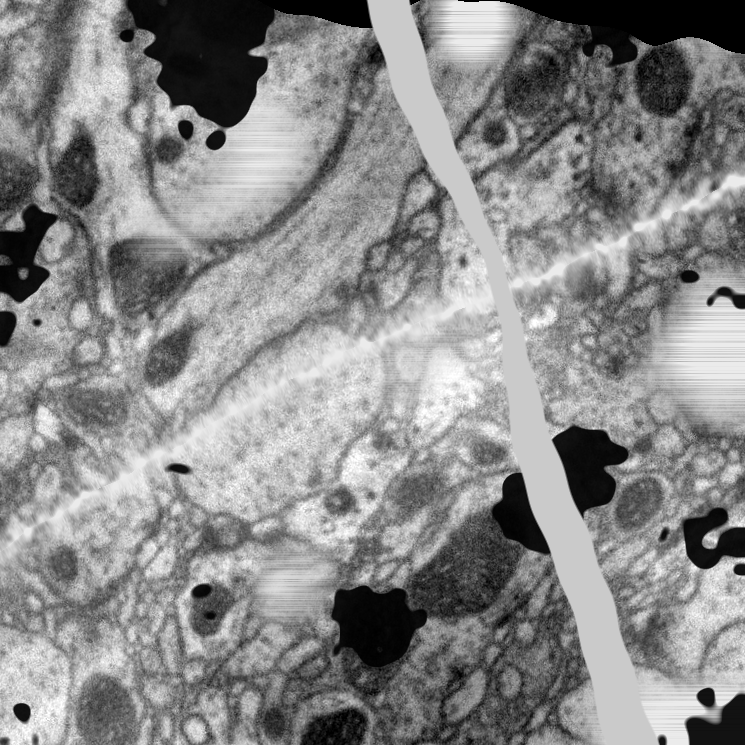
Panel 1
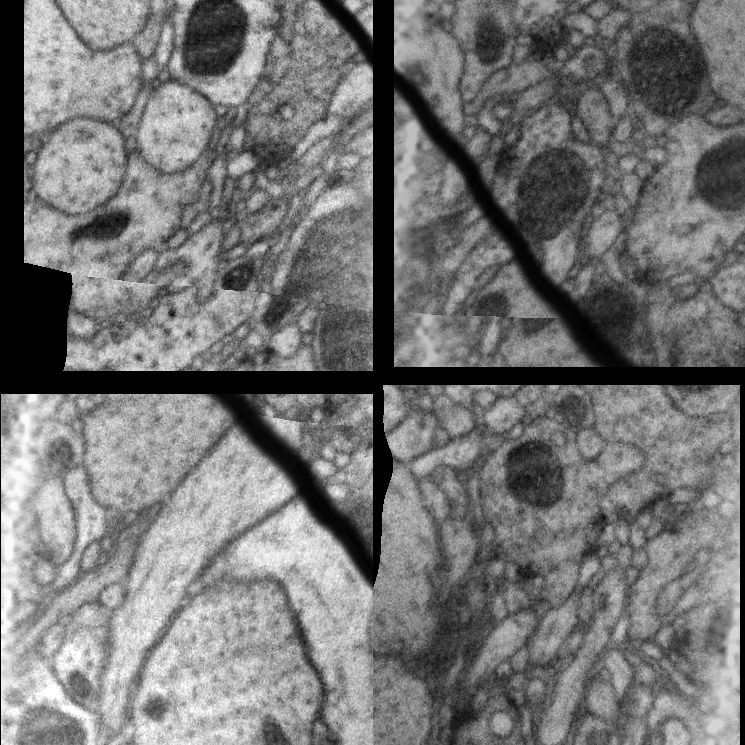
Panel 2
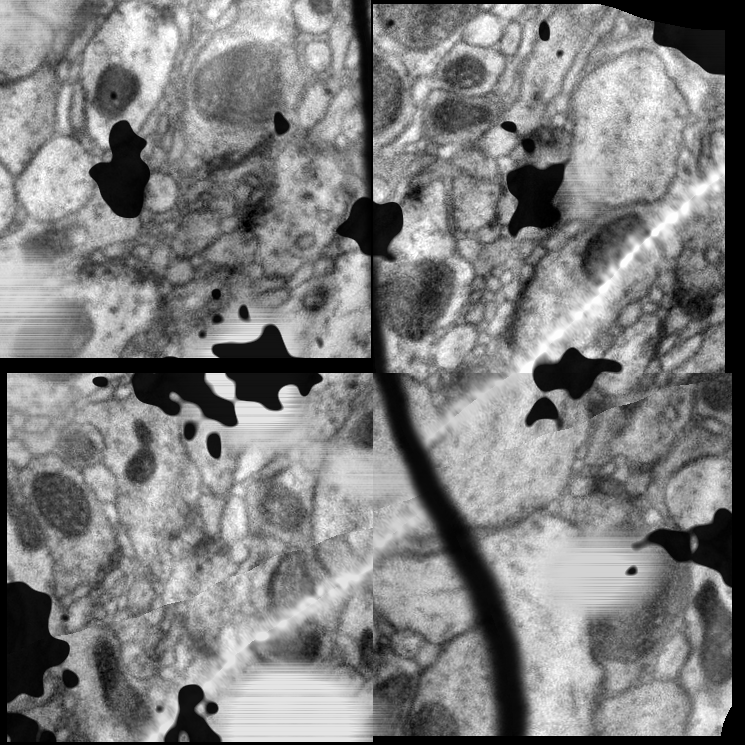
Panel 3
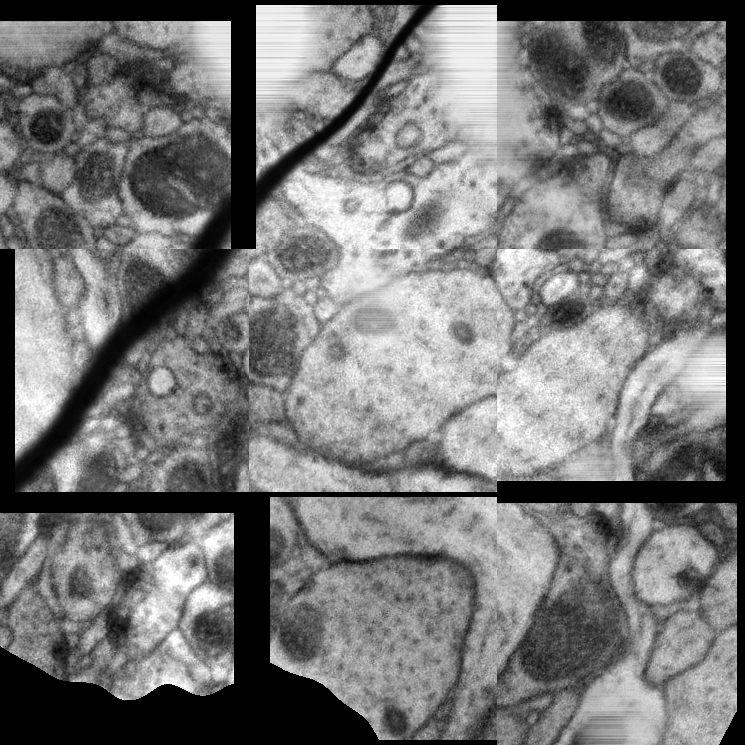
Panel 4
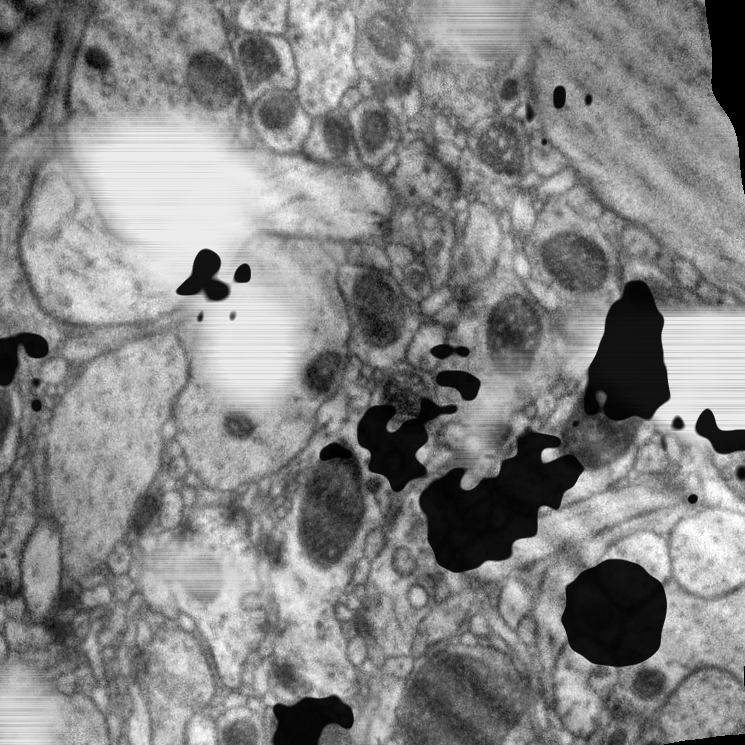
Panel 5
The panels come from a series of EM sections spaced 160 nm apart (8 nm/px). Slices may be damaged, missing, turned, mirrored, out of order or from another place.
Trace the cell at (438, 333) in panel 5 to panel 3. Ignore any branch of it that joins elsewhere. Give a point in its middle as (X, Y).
(257, 455)

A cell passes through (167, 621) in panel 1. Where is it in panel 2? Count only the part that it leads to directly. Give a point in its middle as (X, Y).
(595, 112)

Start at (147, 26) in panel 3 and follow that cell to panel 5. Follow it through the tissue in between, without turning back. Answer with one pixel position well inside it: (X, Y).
(584, 672)

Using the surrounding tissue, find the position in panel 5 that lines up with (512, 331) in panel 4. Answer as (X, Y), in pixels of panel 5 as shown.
(178, 458)

